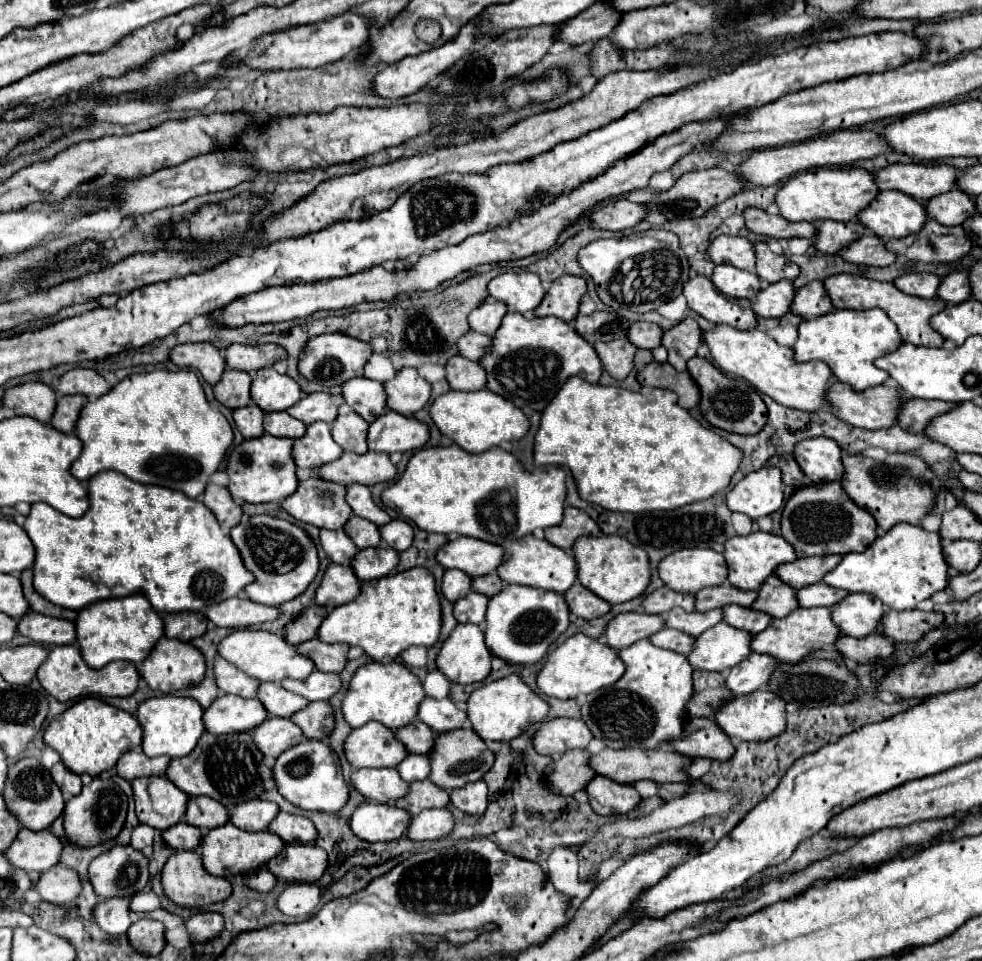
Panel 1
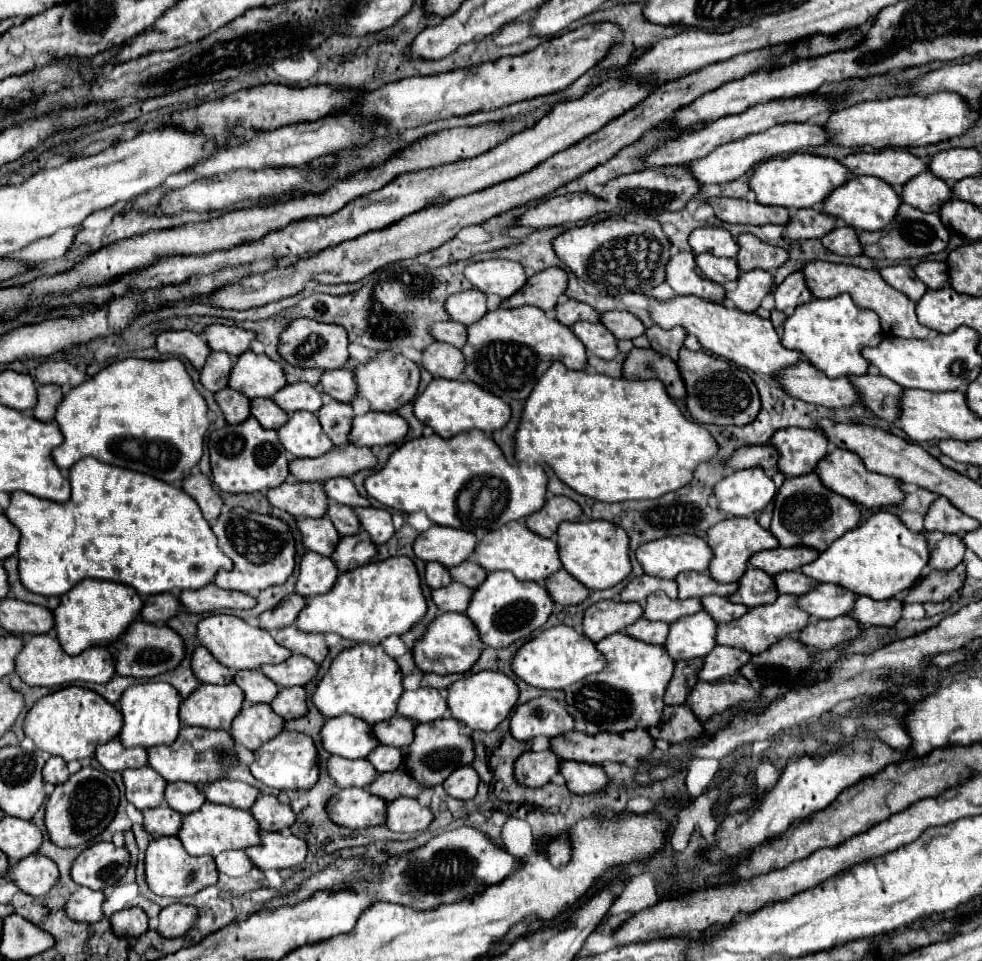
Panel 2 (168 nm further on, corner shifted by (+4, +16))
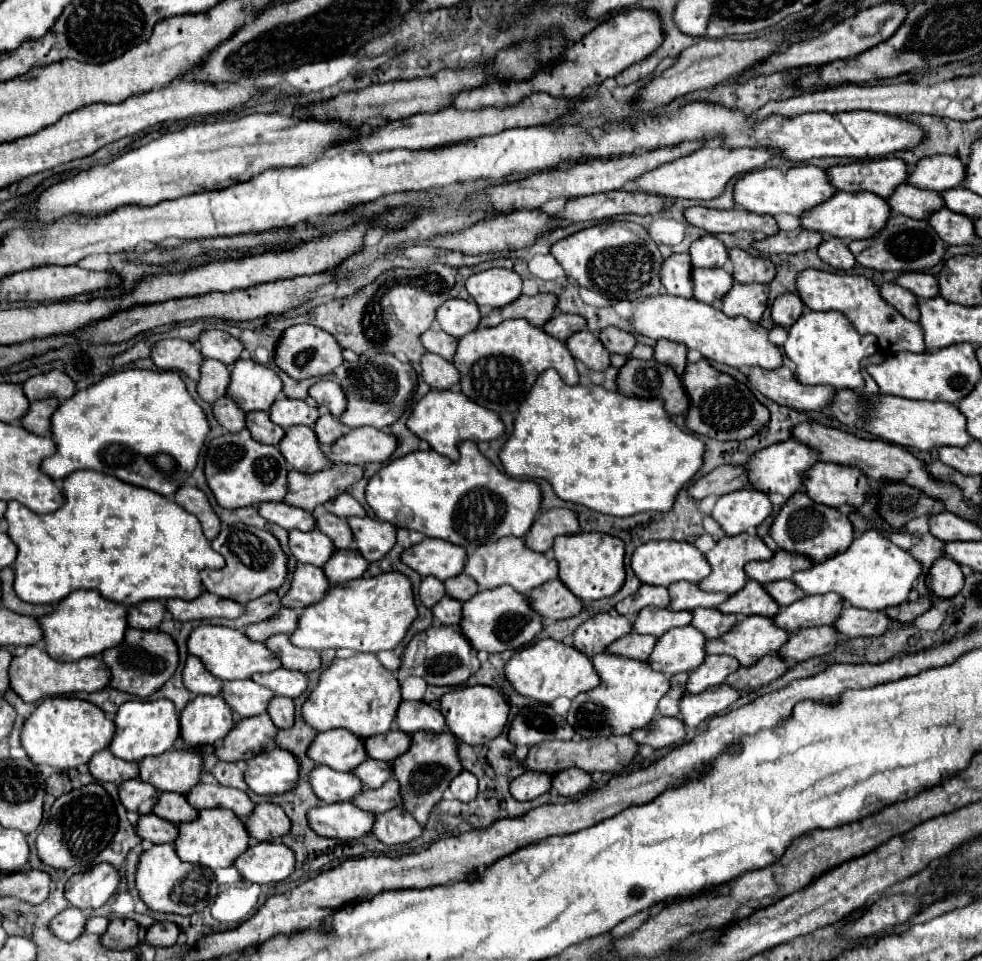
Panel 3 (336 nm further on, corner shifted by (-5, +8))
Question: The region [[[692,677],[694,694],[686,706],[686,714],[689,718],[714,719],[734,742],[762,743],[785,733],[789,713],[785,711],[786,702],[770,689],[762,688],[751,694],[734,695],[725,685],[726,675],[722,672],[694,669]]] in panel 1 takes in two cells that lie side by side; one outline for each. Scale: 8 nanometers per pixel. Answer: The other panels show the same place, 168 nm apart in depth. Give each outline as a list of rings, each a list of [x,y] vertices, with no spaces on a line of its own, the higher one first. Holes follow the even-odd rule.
[[[694,669],[693,698],[687,703],[688,717],[714,719],[715,714],[724,704],[730,703],[736,695],[725,685],[726,675],[722,672]]]
[[[762,688],[751,694],[736,695],[735,699],[718,710],[714,720],[734,742],[762,743],[785,733],[789,713],[785,711],[785,705],[782,697],[776,696],[770,689]]]

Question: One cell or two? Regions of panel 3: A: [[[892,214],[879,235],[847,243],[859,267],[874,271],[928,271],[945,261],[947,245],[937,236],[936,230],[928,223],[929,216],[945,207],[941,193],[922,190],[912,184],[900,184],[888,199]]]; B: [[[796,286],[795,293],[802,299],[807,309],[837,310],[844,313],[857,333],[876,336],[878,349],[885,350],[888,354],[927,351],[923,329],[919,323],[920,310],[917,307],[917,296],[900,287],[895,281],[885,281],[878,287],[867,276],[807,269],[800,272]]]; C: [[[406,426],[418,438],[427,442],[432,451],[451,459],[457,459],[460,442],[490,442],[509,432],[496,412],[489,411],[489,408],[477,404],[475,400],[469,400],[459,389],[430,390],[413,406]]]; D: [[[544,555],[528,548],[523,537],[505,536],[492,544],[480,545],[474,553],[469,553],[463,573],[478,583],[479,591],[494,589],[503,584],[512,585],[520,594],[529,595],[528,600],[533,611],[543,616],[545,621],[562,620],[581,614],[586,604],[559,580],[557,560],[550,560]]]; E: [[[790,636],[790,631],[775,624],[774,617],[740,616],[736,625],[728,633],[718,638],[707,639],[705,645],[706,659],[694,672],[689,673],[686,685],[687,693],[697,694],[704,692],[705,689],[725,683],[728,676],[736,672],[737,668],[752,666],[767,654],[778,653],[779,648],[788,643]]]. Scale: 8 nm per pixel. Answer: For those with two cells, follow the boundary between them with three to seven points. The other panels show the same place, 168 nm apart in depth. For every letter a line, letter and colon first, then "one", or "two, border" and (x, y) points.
A: two, border (892, 213), (900, 213), (915, 219), (927, 218)
B: two, border (879, 287), (879, 293), (901, 314), (907, 319), (918, 321)
C: one
D: two, border (557, 578), (549, 579), (535, 587), (529, 594)
E: two, border (706, 655), (709, 653), (730, 655), (741, 665)

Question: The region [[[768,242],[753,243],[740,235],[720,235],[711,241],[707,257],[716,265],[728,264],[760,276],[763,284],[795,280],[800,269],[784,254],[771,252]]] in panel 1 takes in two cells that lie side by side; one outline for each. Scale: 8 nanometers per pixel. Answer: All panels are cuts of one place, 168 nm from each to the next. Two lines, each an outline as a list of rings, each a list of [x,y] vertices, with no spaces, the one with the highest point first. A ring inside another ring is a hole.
[[[720,235],[711,241],[706,255],[716,265],[728,264],[756,273],[755,243],[740,235]]]
[[[767,241],[755,243],[756,274],[763,284],[773,284],[784,279],[795,280],[800,273],[799,265],[784,254],[771,252],[767,244]]]

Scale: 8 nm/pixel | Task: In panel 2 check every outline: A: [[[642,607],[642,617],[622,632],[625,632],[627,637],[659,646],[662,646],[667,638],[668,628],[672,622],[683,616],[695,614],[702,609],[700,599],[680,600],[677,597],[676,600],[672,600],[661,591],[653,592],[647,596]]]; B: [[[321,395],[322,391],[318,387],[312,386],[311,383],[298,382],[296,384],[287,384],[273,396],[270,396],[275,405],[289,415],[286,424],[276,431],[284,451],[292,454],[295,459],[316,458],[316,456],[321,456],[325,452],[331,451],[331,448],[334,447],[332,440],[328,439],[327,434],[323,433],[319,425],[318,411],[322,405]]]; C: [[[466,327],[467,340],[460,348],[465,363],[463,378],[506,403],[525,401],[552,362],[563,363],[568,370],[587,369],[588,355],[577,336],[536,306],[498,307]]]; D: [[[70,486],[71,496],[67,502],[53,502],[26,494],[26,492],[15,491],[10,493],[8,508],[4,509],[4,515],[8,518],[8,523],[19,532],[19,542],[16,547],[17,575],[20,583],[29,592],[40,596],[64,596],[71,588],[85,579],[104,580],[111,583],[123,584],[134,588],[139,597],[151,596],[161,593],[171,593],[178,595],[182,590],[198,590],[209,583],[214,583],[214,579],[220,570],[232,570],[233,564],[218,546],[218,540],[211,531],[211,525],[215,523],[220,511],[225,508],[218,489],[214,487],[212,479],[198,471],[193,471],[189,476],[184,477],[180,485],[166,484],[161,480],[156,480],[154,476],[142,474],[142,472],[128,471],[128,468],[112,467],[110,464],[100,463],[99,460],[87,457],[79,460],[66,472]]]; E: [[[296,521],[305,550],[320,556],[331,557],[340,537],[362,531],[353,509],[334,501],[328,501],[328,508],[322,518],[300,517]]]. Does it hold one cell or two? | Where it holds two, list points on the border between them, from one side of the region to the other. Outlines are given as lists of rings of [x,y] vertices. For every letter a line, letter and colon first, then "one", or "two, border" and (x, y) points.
A: two, border (641, 617), (650, 620), (662, 620), (669, 624)
B: two, border (317, 413), (297, 410), (289, 415)
C: one
D: two, border (180, 485), (196, 503), (202, 513), (202, 517), (210, 525)
E: two, border (325, 513), (331, 525), (340, 536)

